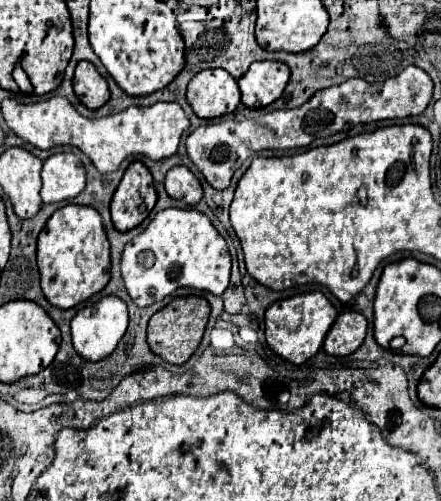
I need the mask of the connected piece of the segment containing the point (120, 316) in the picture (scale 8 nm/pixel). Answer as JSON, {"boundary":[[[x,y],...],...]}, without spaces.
{"boundary":[[[103,297],[97,305],[93,307],[83,307],[73,319],[71,319],[71,337],[73,337],[73,347],[75,351],[87,359],[87,361],[101,361],[107,355],[113,353],[121,337],[125,335],[127,329],[127,305],[119,297]]]}

